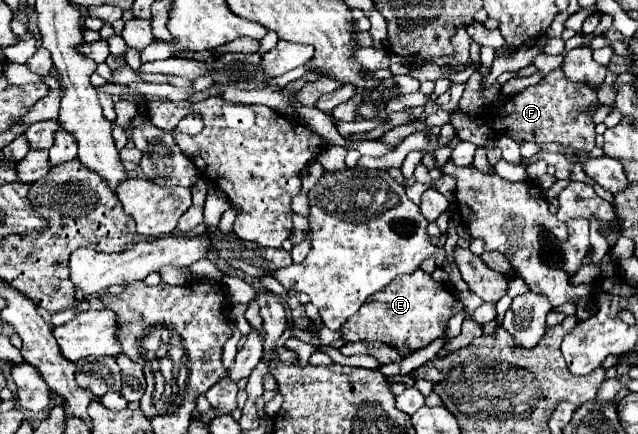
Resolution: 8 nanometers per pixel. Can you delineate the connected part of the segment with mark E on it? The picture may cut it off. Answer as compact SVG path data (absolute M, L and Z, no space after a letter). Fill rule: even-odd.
M416 269L410 275L396 277L392 285L386 285L384 289L380 289L380 293L368 297L360 313L356 313L356 317L350 317L340 331L344 335L344 341L366 339L374 343L384 343L406 357L418 349L424 349L432 341L442 339L448 329L448 319L462 309L464 305L442 283Z

